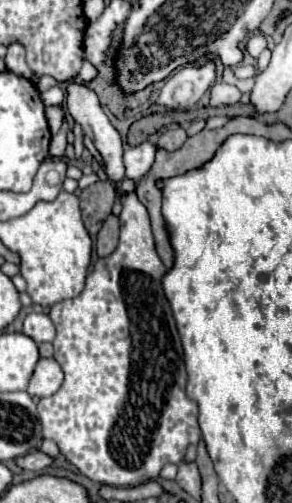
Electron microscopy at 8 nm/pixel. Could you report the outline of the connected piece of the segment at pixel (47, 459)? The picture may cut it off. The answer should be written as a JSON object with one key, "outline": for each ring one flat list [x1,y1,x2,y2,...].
{"outline":[[32,451,32,453,28,453,28,455,16,459,16,463,18,463,20,467,28,469,28,471,40,471,40,469,46,469,46,467,50,467,54,461,56,461,54,457,42,453,42,451]]}

